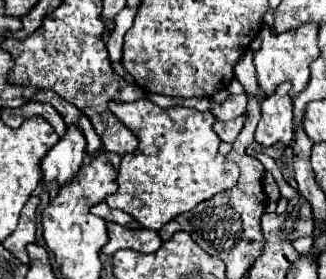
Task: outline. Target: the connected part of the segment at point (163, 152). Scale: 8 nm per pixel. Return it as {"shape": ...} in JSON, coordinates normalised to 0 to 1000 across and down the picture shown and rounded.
{"shape":[[[445,351],[402,373],[340,366],[334,394],[426,495],[426,530],[377,559],[359,631],[365,674],[353,695],[328,703],[322,724],[340,746],[390,760],[439,817],[494,824],[494,810],[537,774],[721,667],[733,595],[672,552],[666,530],[678,502],[647,459],[660,437],[647,401],[555,380],[488,387]]]}

